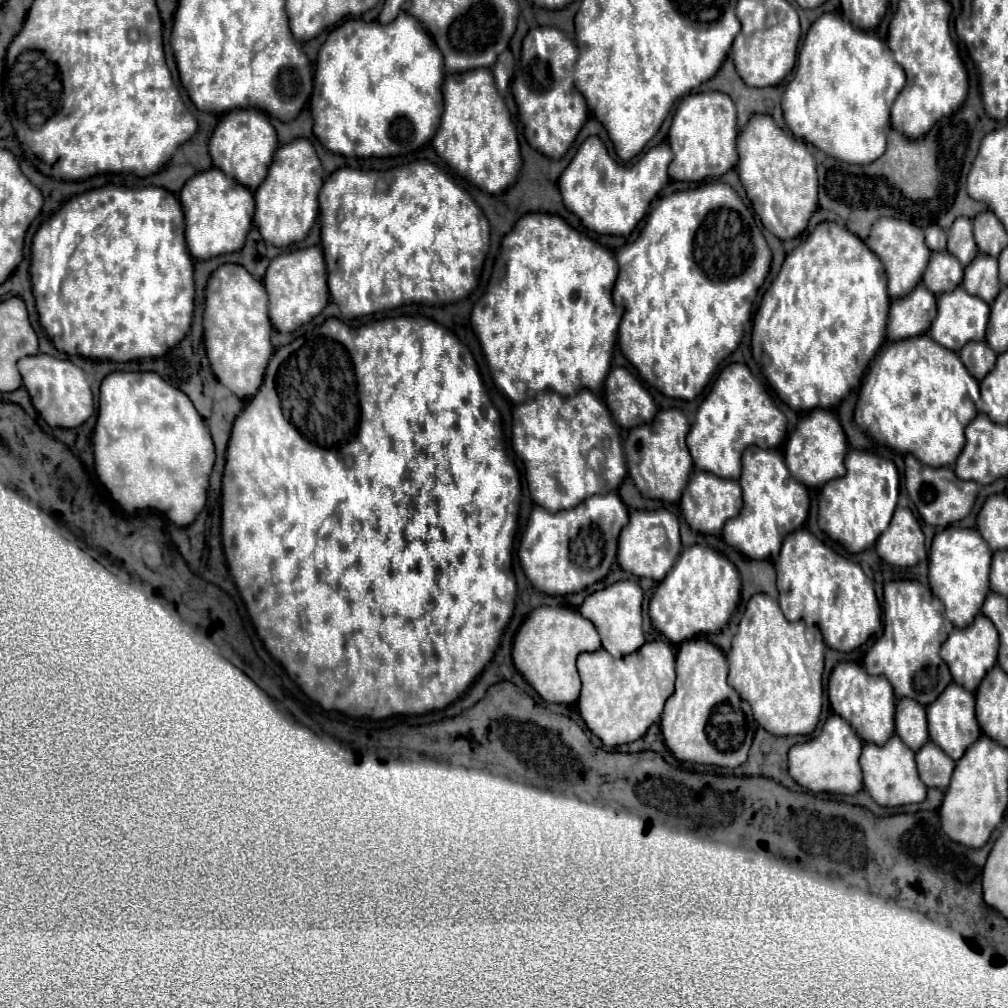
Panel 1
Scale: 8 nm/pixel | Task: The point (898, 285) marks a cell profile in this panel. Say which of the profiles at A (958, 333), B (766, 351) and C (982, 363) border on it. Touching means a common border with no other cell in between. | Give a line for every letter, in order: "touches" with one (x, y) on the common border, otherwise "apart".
A: apart
B: touches (883, 267)
C: apart

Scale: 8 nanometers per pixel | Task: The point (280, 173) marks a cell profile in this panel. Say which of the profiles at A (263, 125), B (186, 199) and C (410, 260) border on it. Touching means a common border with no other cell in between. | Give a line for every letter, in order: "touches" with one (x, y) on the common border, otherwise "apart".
A: touches (267, 168)
B: touches (254, 208)
C: touches (317, 197)

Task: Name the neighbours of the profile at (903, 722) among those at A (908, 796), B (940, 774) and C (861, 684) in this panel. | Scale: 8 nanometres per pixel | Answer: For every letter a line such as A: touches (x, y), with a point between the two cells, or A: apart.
A: touches (904, 743)
B: touches (921, 746)
C: touches (894, 715)

